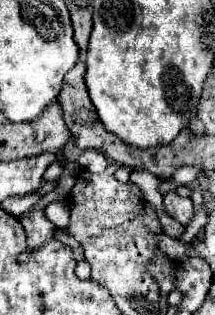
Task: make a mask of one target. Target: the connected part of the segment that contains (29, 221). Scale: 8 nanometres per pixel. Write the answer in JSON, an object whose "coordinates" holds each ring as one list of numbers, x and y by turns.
{"coordinates":[[35,210,29,216,23,216,21,224,23,224,25,232,27,232,29,250,37,250,39,246,43,246,47,240,53,238,55,226,45,218,43,210]]}

